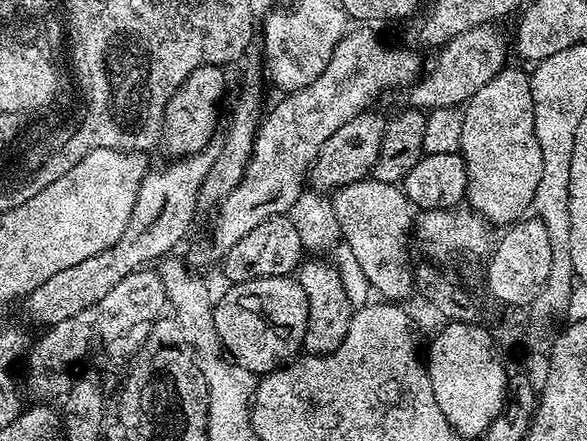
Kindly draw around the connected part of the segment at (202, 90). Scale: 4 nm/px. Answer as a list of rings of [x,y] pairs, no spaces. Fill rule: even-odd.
[[[203,64],[184,79],[182,86],[170,98],[164,108],[163,147],[168,147],[169,157],[179,158],[203,152],[209,147],[216,132],[216,119],[220,116],[220,99],[224,96],[223,67]]]

